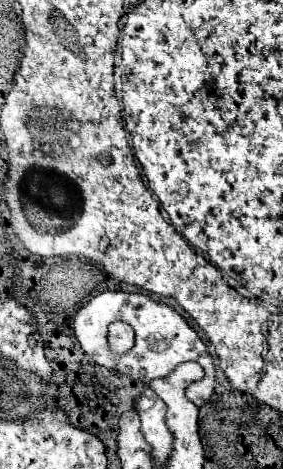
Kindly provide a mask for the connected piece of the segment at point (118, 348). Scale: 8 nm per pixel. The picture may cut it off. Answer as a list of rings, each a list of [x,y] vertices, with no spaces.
[[[117,321],[117,323],[111,323],[107,339],[109,339],[109,347],[111,347],[111,351],[118,355],[125,354],[134,346],[134,330],[131,325]]]

